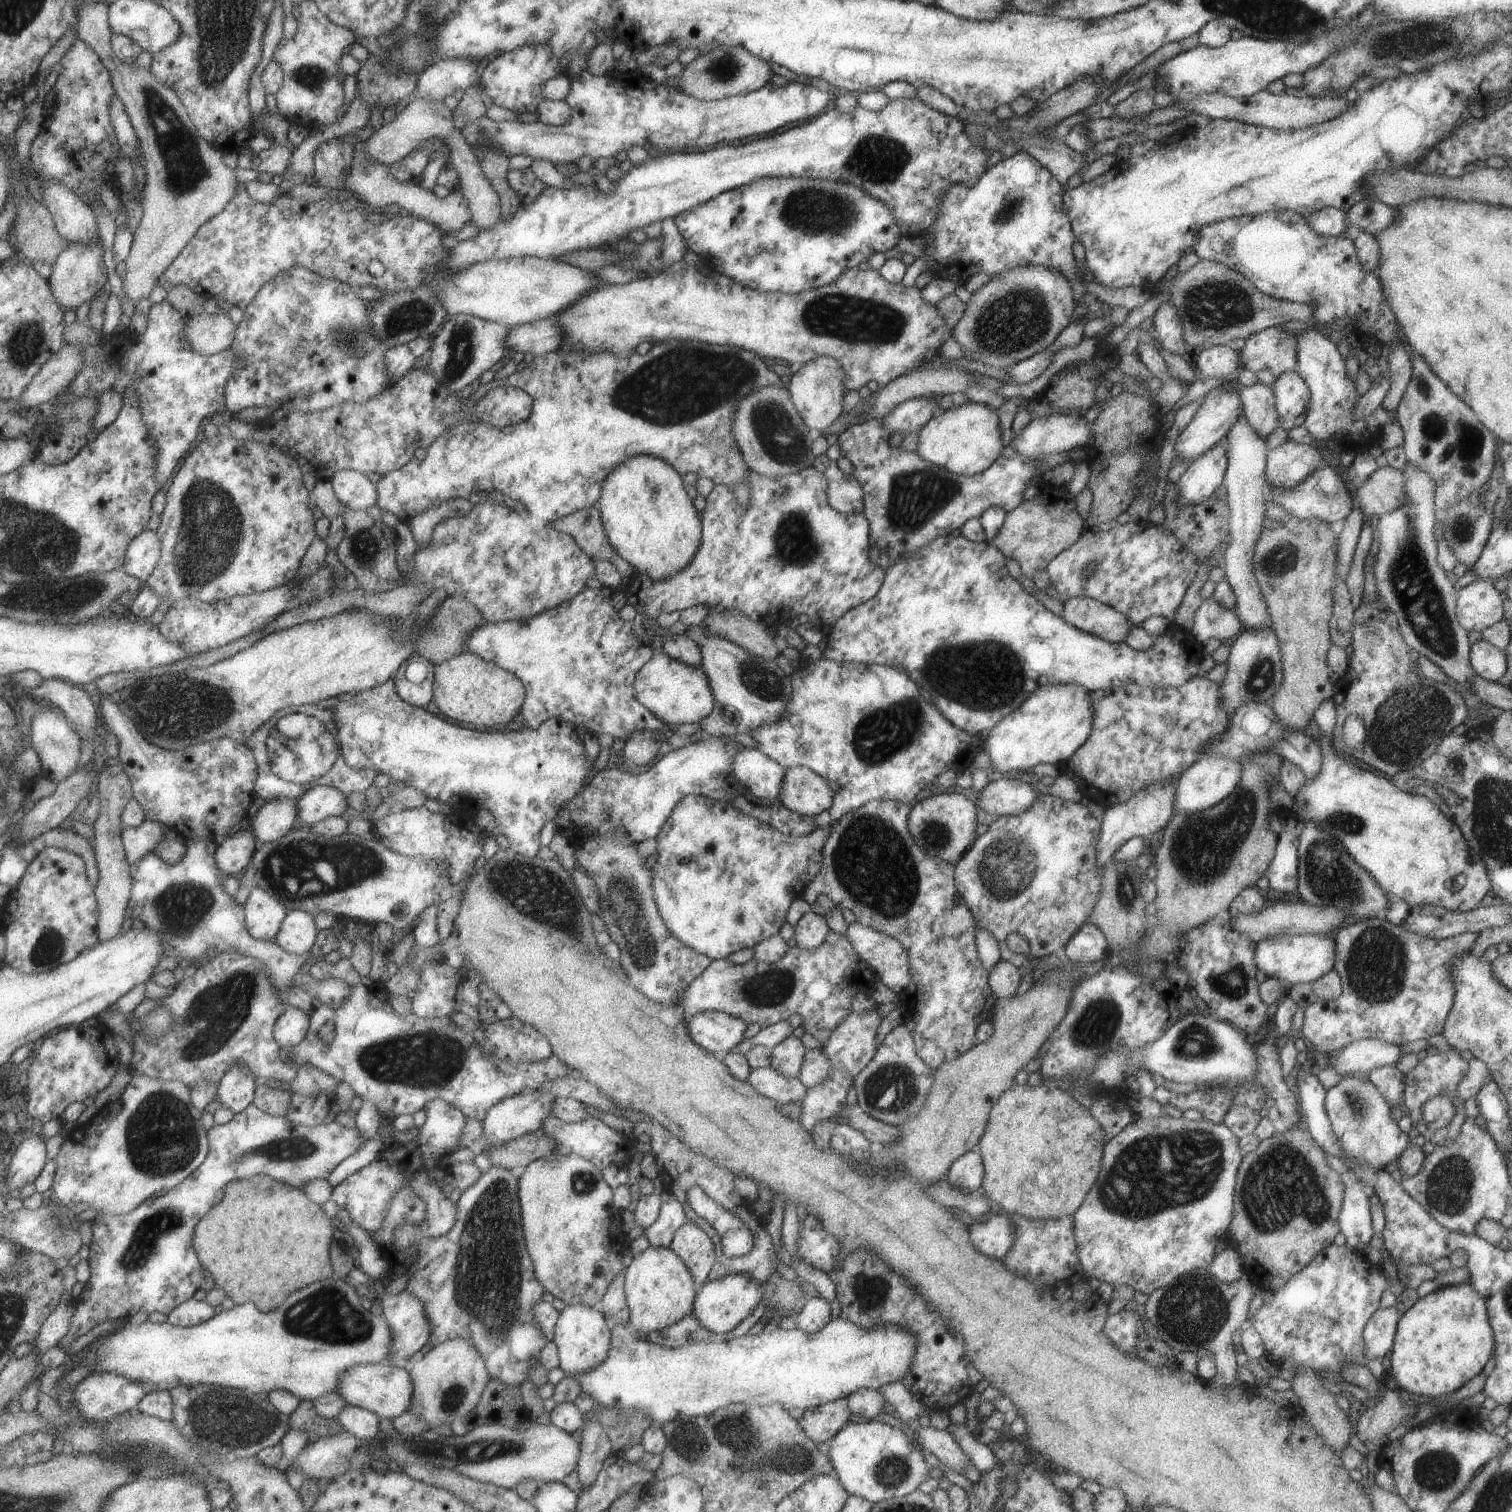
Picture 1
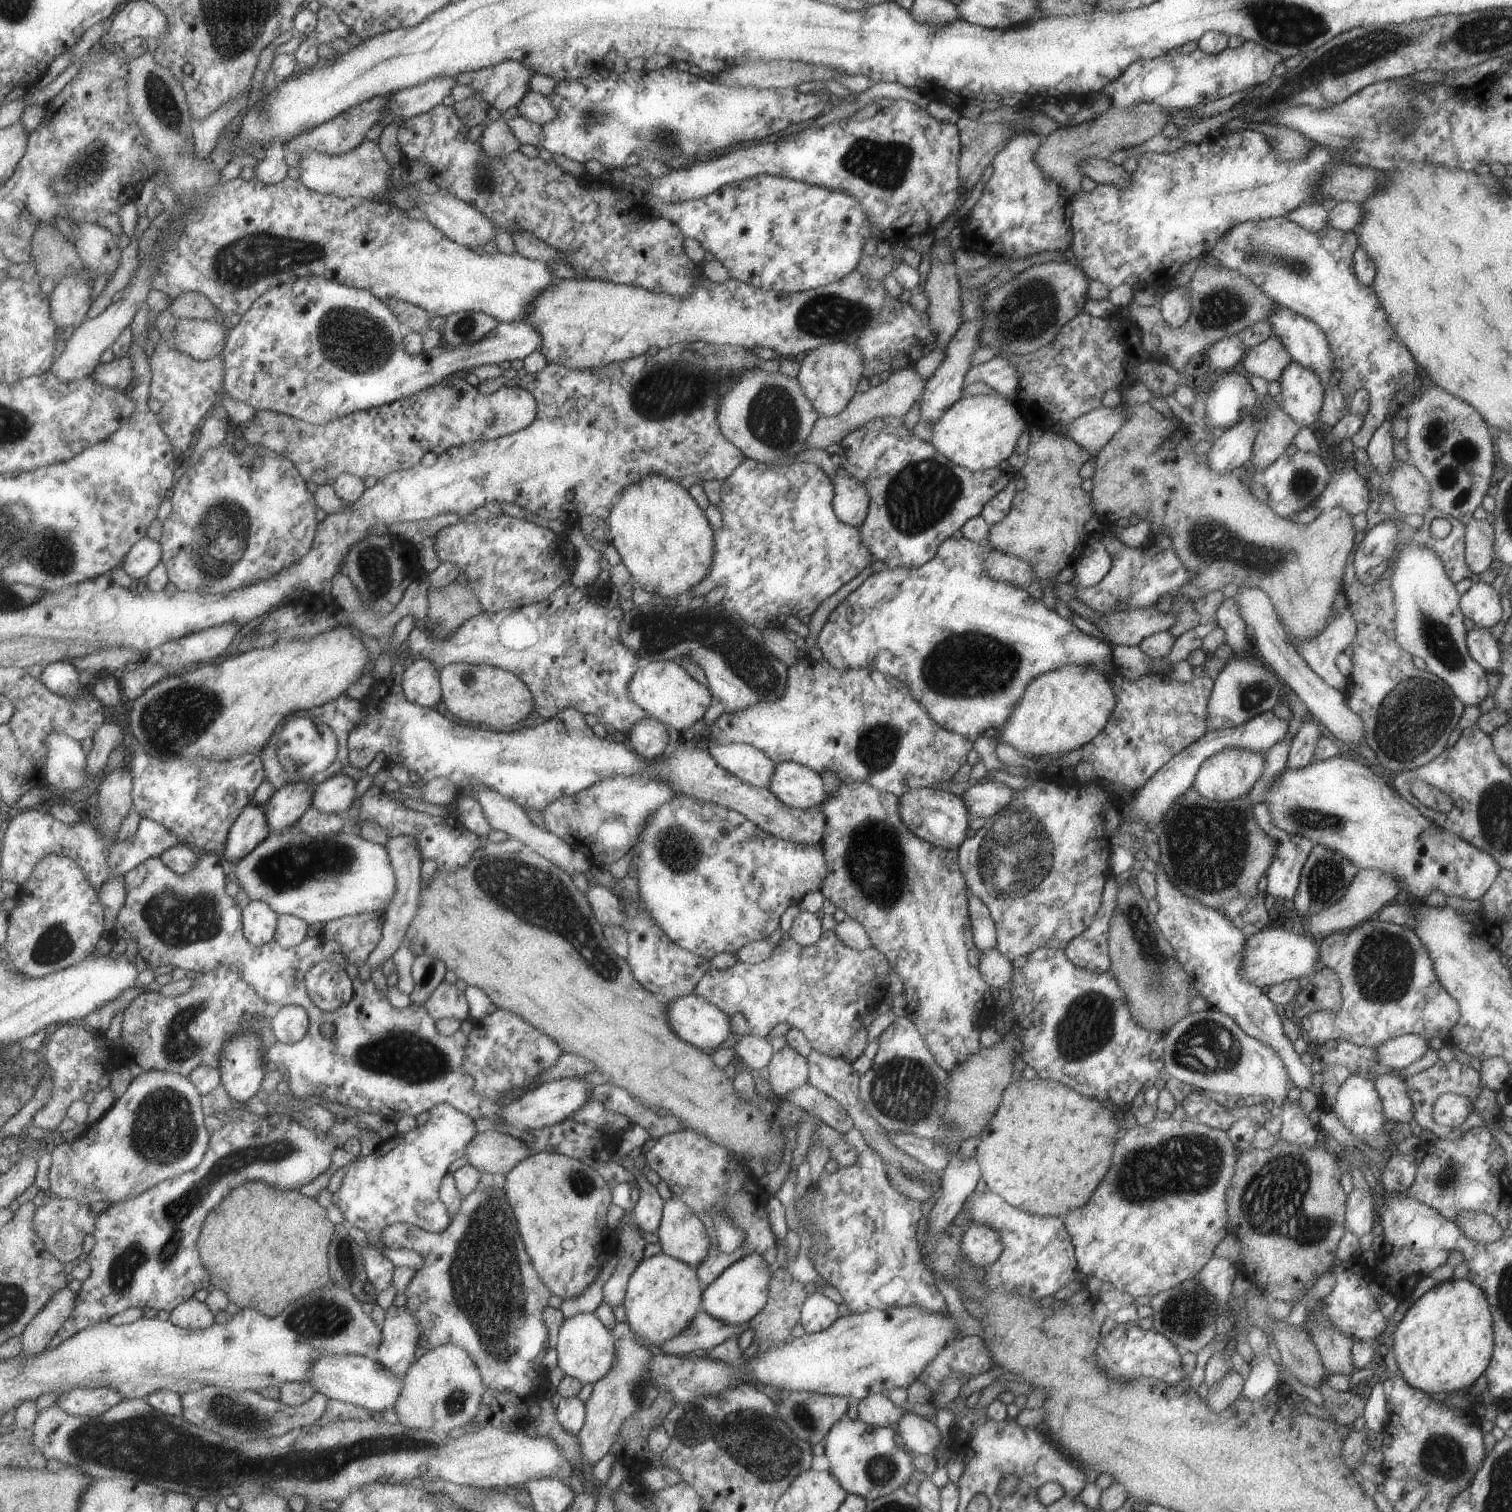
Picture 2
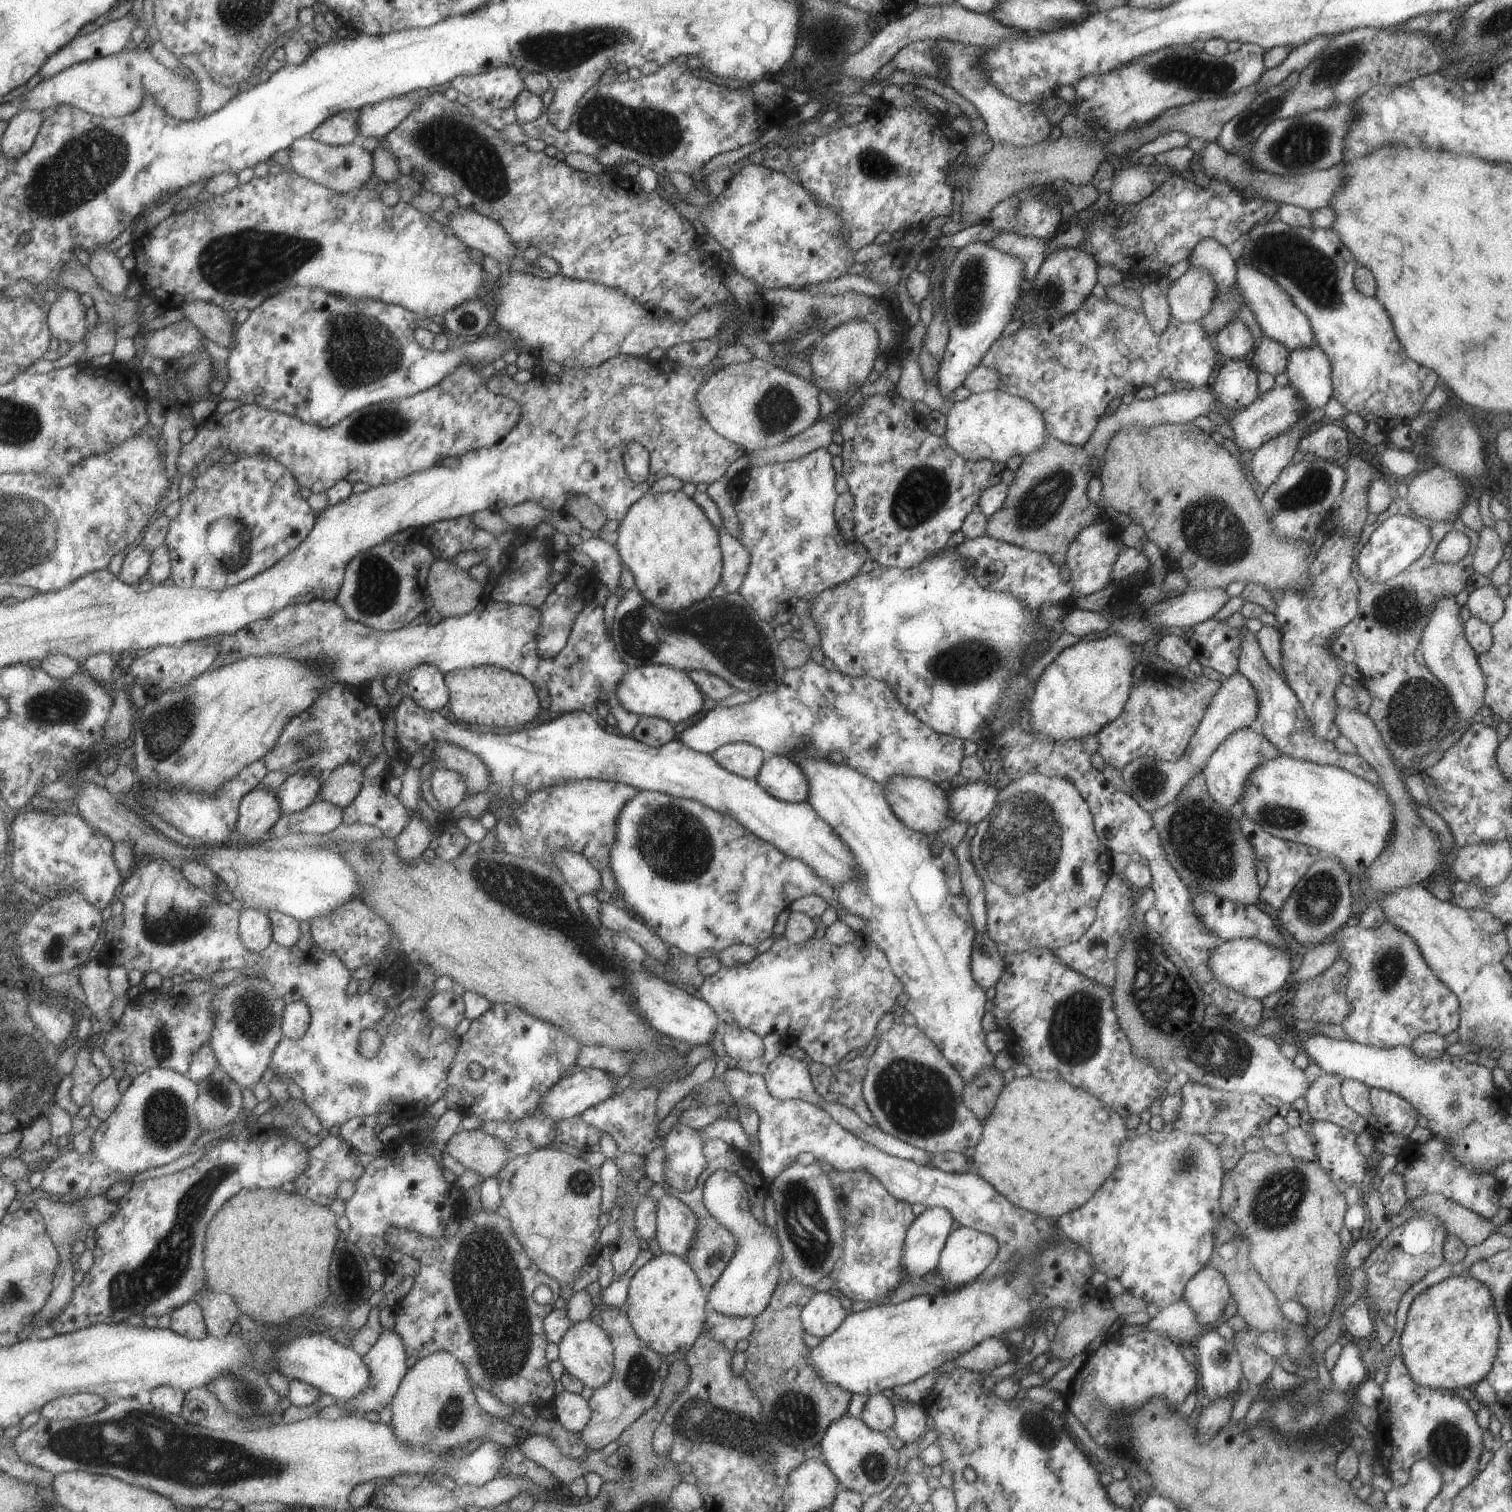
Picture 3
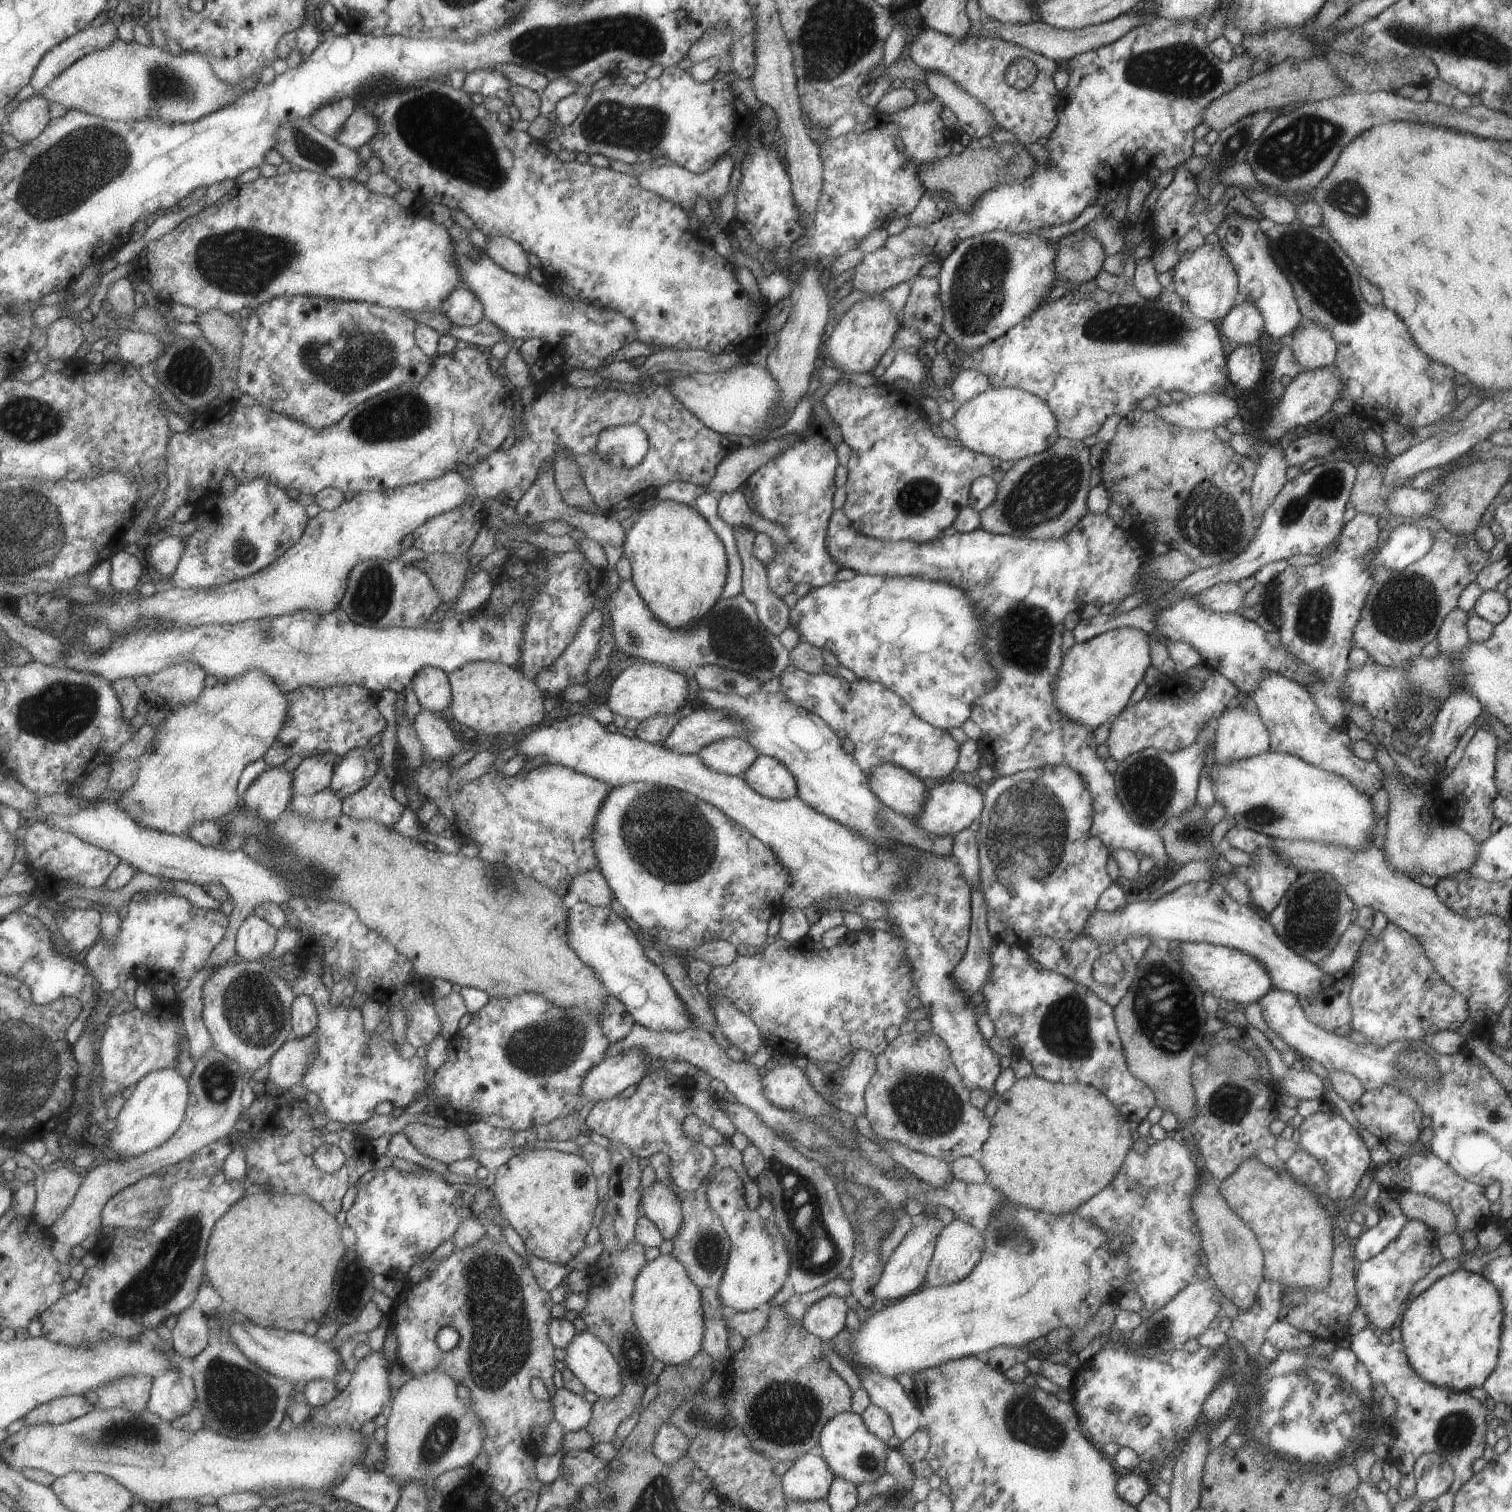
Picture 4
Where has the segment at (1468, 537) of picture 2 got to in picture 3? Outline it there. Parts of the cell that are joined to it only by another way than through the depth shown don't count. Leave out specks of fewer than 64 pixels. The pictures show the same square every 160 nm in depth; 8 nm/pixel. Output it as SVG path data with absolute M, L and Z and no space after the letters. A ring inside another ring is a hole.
M1483 527L1478 533L1478 543L1472 562L1474 572L1489 576L1491 571L1499 564L1502 556L1503 544L1495 529Z

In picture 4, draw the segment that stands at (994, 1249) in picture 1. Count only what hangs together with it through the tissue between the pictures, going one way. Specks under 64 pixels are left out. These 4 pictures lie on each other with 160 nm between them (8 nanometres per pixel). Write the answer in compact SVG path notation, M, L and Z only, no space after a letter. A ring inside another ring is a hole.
M954 1218L949 1224L943 1225L936 1236L934 1253L924 1276L925 1288L947 1286L967 1276L980 1259L983 1245L981 1232L969 1223Z

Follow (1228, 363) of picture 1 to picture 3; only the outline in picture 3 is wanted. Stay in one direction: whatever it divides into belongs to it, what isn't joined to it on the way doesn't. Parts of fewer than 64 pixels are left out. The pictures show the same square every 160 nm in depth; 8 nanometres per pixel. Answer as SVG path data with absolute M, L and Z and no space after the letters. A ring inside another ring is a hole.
M1237 317L1231 319L1223 328L1220 328L1213 338L1213 347L1223 358L1243 359L1251 362L1252 352L1257 341L1251 336L1249 328Z

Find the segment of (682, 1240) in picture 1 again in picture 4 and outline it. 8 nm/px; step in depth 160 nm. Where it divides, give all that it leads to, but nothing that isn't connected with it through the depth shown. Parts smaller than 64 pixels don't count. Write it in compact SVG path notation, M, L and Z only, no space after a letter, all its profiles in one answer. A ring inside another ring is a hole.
M655 1180L641 1191L640 1201L644 1216L659 1229L662 1237L670 1239L672 1236L675 1236L680 1225L680 1220L682 1219L682 1210L678 1196L670 1187Z

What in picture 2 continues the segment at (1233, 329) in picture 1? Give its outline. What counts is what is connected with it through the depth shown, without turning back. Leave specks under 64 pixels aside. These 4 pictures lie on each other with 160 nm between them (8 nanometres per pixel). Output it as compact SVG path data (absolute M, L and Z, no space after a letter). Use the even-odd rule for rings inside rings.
M1224 265L1198 266L1193 276L1186 284L1189 298L1191 298L1191 312L1189 318L1178 329L1171 328L1163 322L1157 308L1137 306L1132 301L1128 319L1135 323L1141 333L1155 334L1159 338L1158 357L1168 366L1183 373L1183 366L1189 358L1211 347L1215 342L1227 336L1240 336L1242 330L1255 322L1266 321L1267 316L1277 308L1277 304L1268 298L1259 287L1251 283L1239 272L1227 269Z

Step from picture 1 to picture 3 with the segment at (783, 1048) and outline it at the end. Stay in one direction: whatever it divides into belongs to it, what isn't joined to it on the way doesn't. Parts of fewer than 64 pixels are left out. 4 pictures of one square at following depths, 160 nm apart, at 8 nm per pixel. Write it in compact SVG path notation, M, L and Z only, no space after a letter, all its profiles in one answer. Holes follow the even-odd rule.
M777 1055L767 1065L762 1074L768 1094L773 1098L799 1099L800 1101L818 1105L822 1098L815 1090L808 1066L799 1058Z

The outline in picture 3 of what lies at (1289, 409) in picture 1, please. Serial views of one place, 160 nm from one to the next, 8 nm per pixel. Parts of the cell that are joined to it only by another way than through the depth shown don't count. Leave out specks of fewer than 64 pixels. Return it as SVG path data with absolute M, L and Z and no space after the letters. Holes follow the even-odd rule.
M1315 343L1310 347L1293 349L1288 354L1285 374L1288 383L1298 390L1306 404L1306 412L1325 406L1331 398L1330 362L1323 349Z

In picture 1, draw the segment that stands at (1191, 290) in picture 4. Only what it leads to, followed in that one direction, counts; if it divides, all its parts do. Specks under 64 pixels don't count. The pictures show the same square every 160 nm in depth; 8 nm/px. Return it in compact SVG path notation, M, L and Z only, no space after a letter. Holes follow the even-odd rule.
M1160 304L1157 311L1153 314L1152 324L1157 337L1154 339L1158 346L1167 352L1182 355L1188 350L1183 340L1181 322L1171 304Z

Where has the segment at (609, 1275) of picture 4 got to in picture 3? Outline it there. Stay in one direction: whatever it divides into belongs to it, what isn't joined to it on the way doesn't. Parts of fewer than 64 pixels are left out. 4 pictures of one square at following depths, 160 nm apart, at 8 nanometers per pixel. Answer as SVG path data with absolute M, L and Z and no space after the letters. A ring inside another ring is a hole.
M604 1303L594 1305L588 1319L608 1334L613 1347L611 1378L603 1386L593 1389L587 1401L590 1418L579 1433L587 1449L600 1450L617 1440L631 1422L655 1405L662 1390L662 1382L657 1376L657 1368L662 1360L634 1333L623 1309Z

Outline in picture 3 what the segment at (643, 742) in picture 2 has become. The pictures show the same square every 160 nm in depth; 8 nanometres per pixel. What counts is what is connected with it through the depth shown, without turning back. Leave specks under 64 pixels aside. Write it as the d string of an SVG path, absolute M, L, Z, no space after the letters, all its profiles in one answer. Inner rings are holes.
M640 716L631 731L631 736L644 745L657 748L675 736L673 727L674 724L668 720L659 717Z

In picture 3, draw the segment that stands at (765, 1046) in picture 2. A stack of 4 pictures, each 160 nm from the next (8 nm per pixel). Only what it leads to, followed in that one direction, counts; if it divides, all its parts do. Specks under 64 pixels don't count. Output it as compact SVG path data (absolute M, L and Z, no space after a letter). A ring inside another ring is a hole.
M725 1023L721 1038L726 1054L733 1060L753 1060L763 1056L762 1038L748 1028Z

